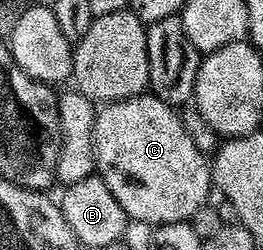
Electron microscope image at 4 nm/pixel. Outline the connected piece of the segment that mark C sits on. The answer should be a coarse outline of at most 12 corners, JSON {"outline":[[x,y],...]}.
{"outline":[[148,92],[107,103],[96,170],[129,219],[187,222],[209,159]]}

